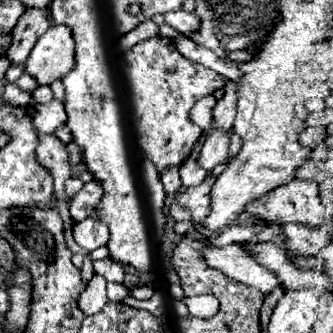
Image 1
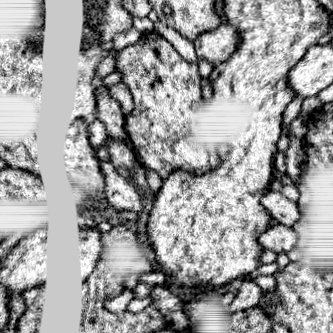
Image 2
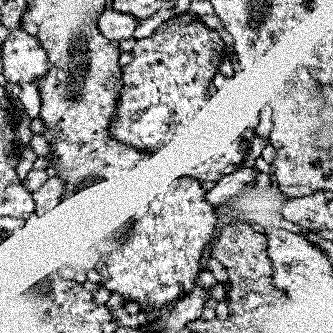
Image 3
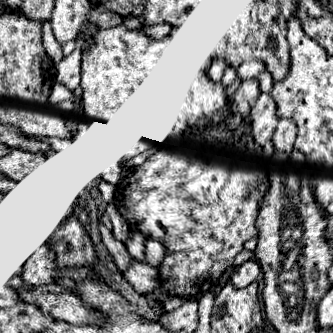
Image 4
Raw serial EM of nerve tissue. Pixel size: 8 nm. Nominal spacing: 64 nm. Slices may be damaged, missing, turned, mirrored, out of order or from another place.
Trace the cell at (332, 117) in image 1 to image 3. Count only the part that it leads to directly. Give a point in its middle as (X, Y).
(330, 135)

